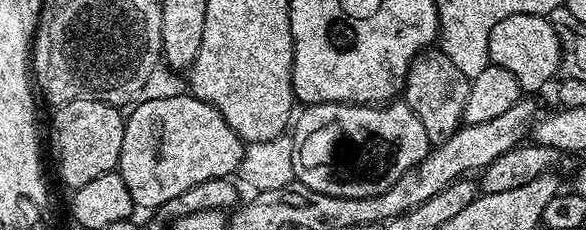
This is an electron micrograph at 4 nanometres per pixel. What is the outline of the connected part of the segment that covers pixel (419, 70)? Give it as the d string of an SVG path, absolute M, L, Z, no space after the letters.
M426 50L414 58L418 59L410 65L409 72L405 75L403 99L415 113L415 117L419 117L430 140L444 141L458 130L462 122L469 96L470 80L466 79L463 73L459 73L455 61L451 61L440 50L433 50Z

